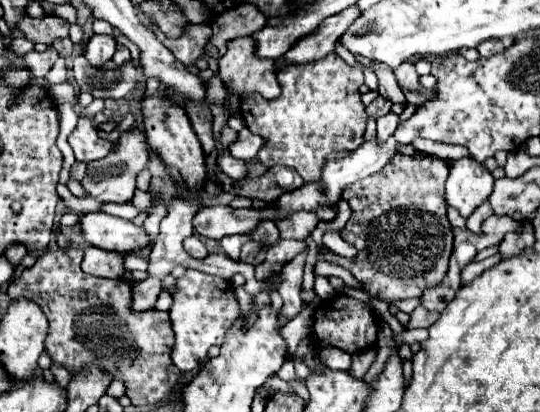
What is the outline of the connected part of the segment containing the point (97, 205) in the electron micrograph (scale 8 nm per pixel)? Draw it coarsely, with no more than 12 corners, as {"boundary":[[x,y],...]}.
{"boundary":[[120,135],[106,157],[88,165],[84,197],[58,195],[76,215],[104,203],[130,203],[148,165],[146,137]]}

